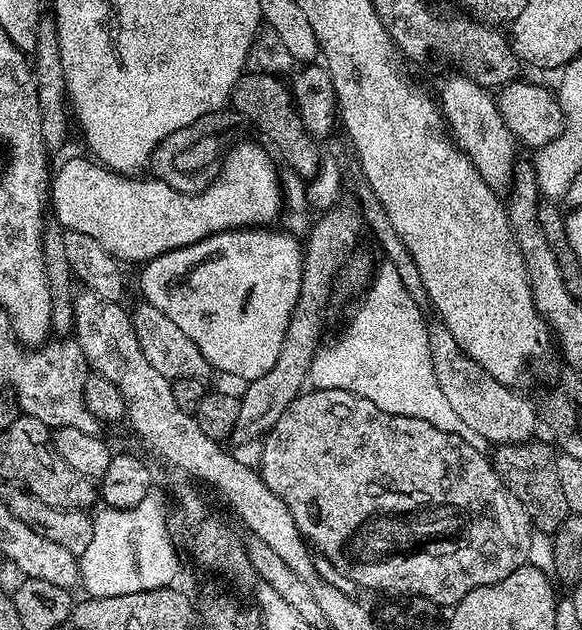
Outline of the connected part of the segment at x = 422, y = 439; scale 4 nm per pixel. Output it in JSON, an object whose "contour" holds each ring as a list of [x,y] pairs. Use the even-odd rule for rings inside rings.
{"contour":[[[307,389],[304,390],[298,398],[293,400],[289,407],[285,409],[284,413],[282,413],[277,423],[273,425],[269,432],[262,436],[260,463],[257,470],[259,476],[265,481],[265,485],[285,503],[289,509],[289,513],[293,515],[293,521],[297,523],[297,529],[303,534],[303,538],[307,540],[308,544],[310,544],[316,552],[319,550],[329,562],[335,563],[331,564],[334,570],[339,571],[345,577],[349,577],[349,581],[353,581],[356,588],[362,589],[362,587],[368,587],[371,591],[400,591],[400,596],[403,597],[420,595],[421,598],[428,599],[428,601],[438,605],[440,608],[451,609],[469,593],[473,593],[473,589],[481,589],[482,587],[493,585],[497,581],[509,577],[509,573],[528,566],[529,545],[531,544],[531,536],[533,534],[533,524],[530,514],[527,508],[523,506],[523,502],[508,489],[506,483],[501,481],[501,477],[494,469],[492,460],[488,458],[484,452],[473,449],[473,445],[469,445],[469,441],[465,441],[460,435],[445,433],[445,429],[437,429],[437,425],[429,425],[429,421],[421,421],[417,417],[401,417],[393,413],[385,413],[381,409],[377,409],[377,405],[373,405],[373,401],[369,401],[360,395],[349,393],[345,389],[321,389],[320,391]]]}

